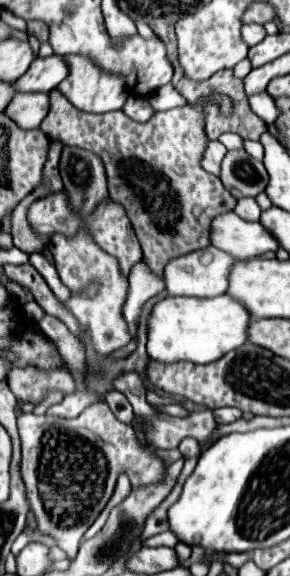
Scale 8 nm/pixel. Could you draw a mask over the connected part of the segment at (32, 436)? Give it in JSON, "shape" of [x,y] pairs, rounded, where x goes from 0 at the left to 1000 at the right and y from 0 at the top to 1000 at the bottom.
{"shape":[[[331,698],[297,708],[269,726],[221,729],[193,722],[124,722],[124,719],[69,719],[62,722],[62,750],[76,764],[76,830],[90,840],[90,858],[103,882],[117,889],[131,924],[193,938],[193,948],[228,958],[241,972],[269,962],[276,938],[290,924],[317,913],[331,896],[352,889],[366,872],[379,868],[400,830],[414,819],[434,819],[455,847],[538,840],[566,833],[572,809],[552,795],[531,792],[517,778],[490,778],[462,757],[455,740],[434,740],[400,729],[366,698]]]}

